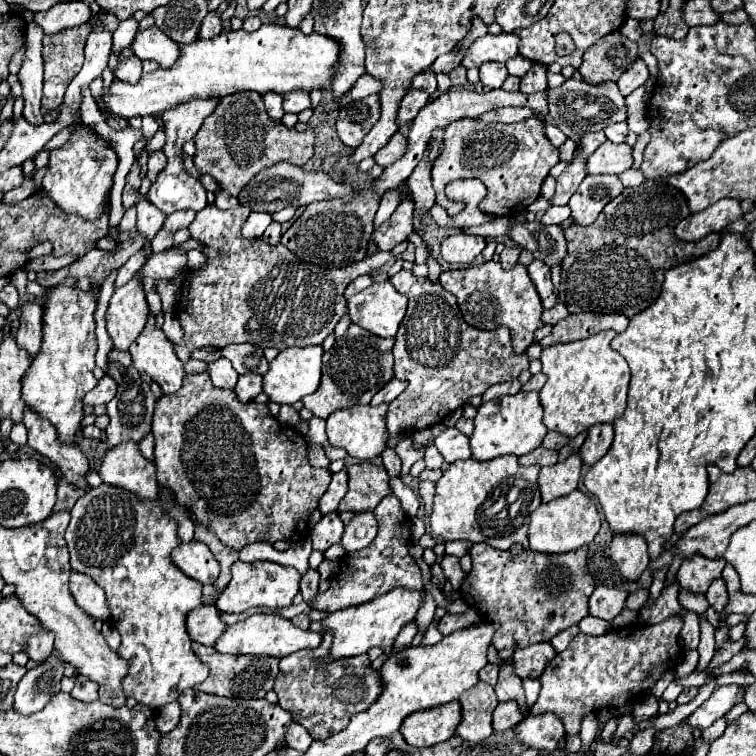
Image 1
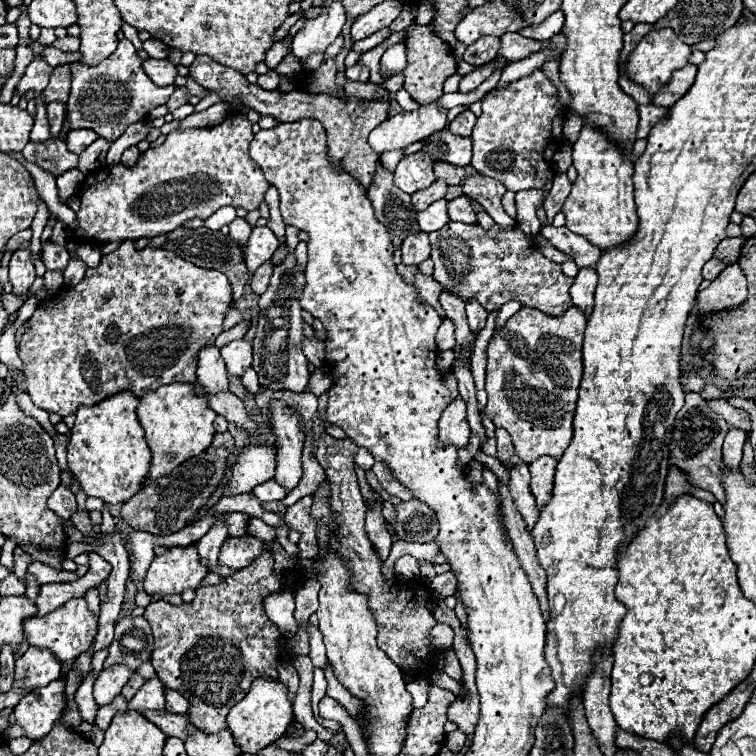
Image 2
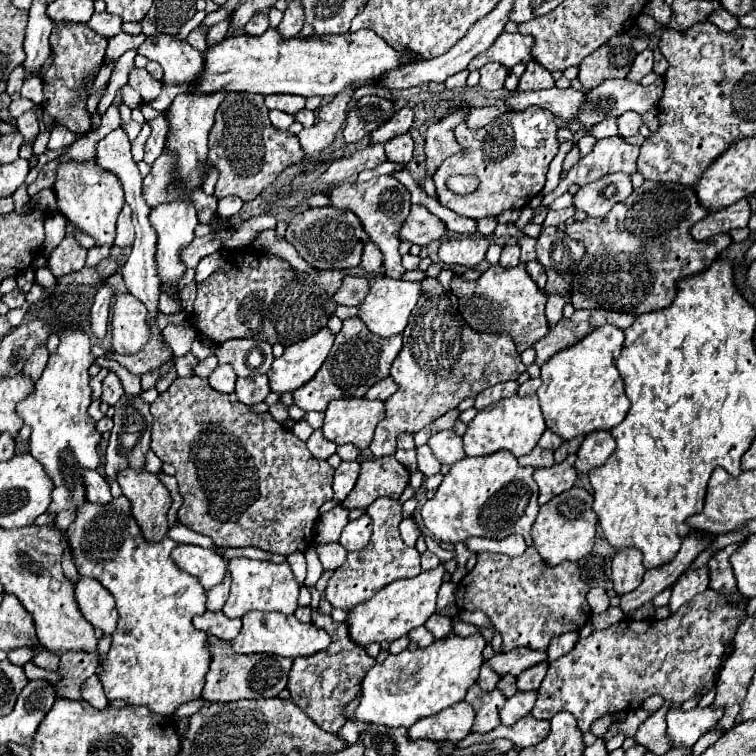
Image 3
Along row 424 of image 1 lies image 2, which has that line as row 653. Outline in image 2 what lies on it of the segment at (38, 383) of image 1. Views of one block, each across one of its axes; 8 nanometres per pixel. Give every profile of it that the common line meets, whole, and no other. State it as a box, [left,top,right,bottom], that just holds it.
[24,598,98,662]

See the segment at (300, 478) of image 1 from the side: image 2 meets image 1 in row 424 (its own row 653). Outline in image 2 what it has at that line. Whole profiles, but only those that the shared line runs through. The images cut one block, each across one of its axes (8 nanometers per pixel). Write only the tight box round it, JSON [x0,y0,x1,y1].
[144,552,302,734]

